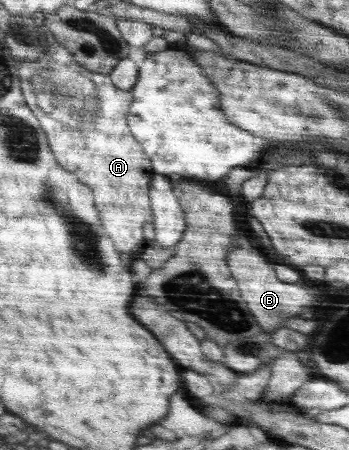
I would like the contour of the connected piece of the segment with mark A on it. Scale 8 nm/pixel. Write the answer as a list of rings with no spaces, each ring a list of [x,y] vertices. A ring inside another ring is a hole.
[[[53,45],[39,61],[21,61],[21,83],[25,83],[25,101],[32,111],[41,115],[41,127],[49,131],[49,143],[53,143],[53,155],[61,159],[61,167],[69,167],[81,183],[89,183],[89,187],[93,187],[97,207],[101,207],[101,219],[105,219],[105,231],[109,231],[113,243],[117,243],[117,251],[125,251],[125,257],[138,256],[140,252],[137,249],[143,247],[143,225],[153,217],[147,191],[153,169],[149,157],[141,151],[127,127],[127,115],[135,97],[131,92],[118,88],[109,74],[89,71],[77,63],[72,52],[59,45]]]

